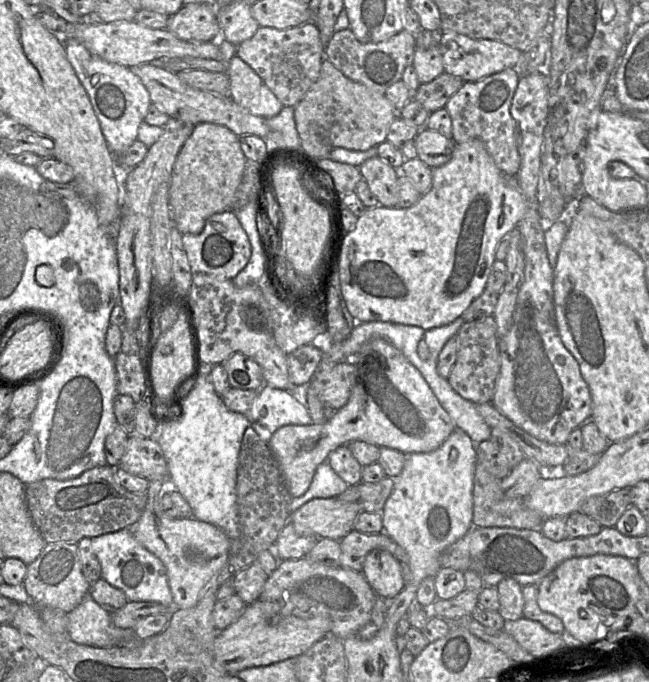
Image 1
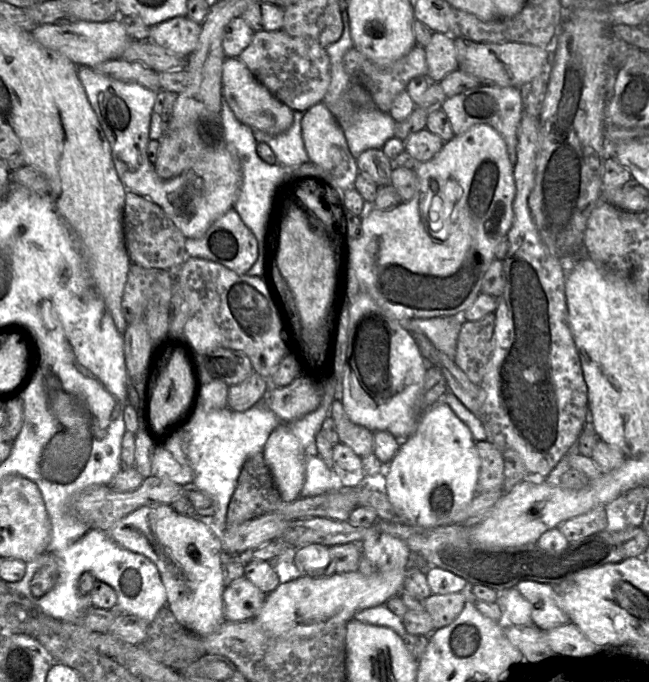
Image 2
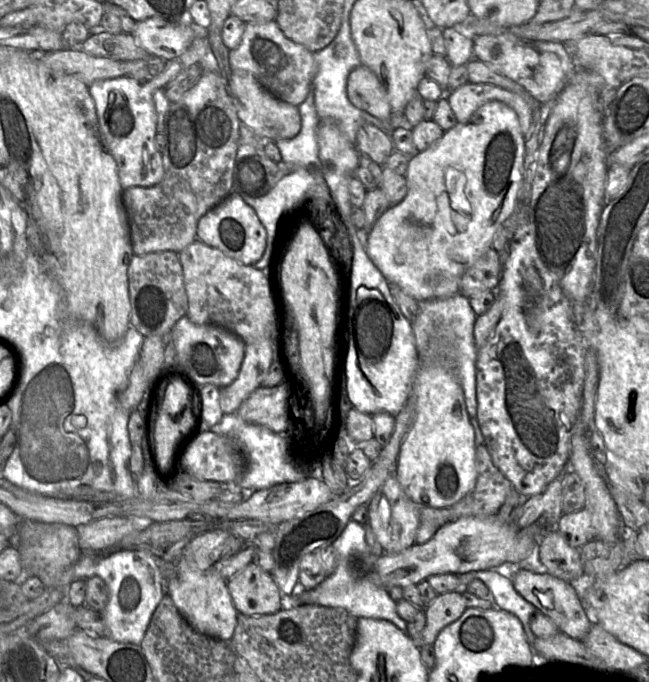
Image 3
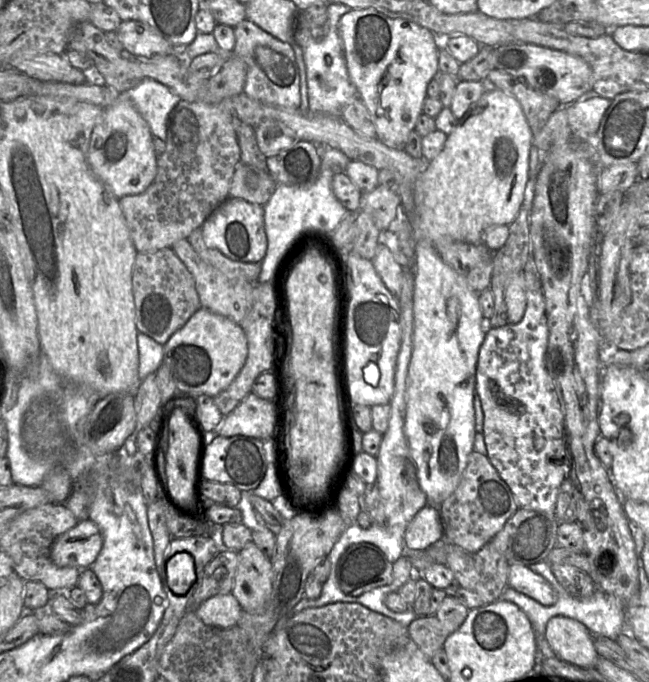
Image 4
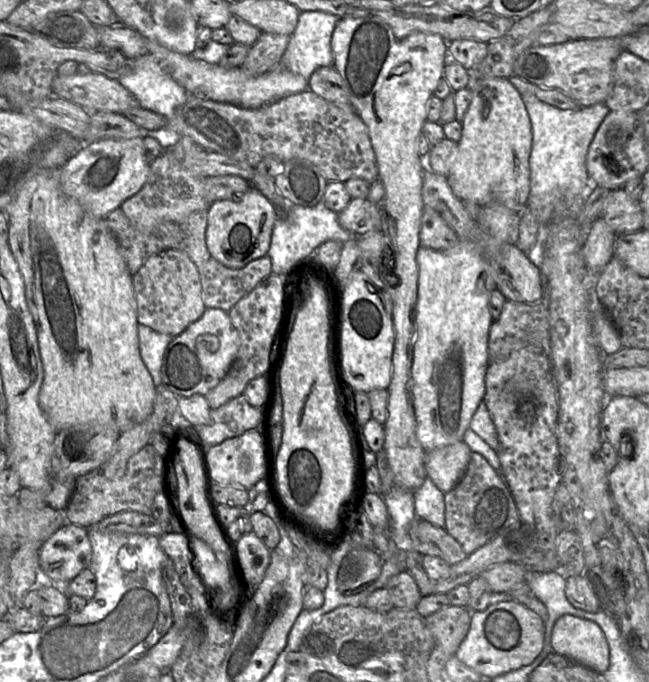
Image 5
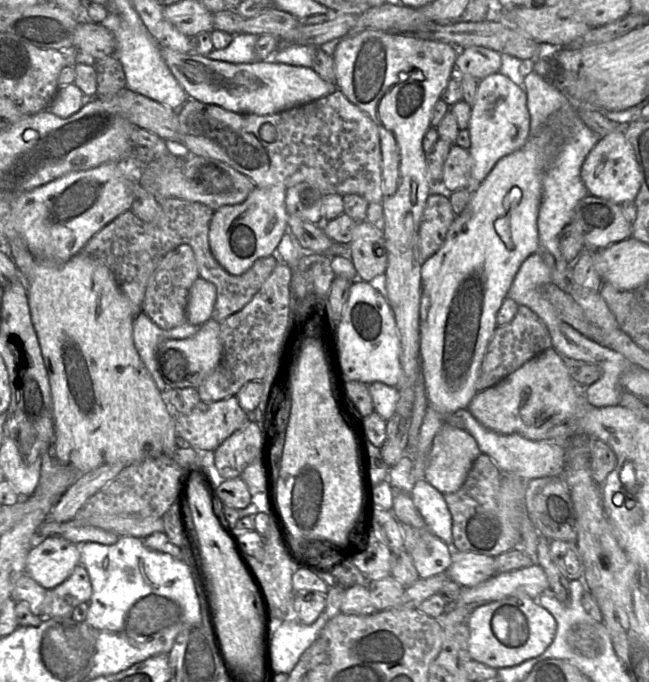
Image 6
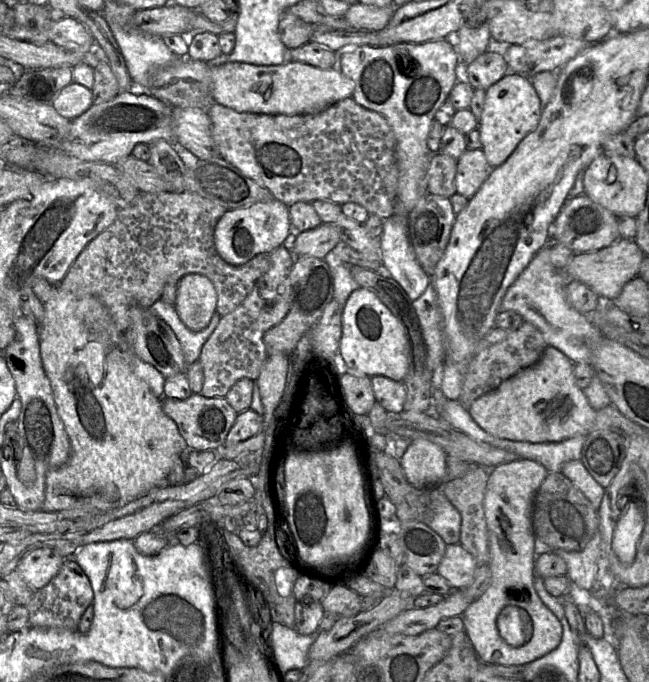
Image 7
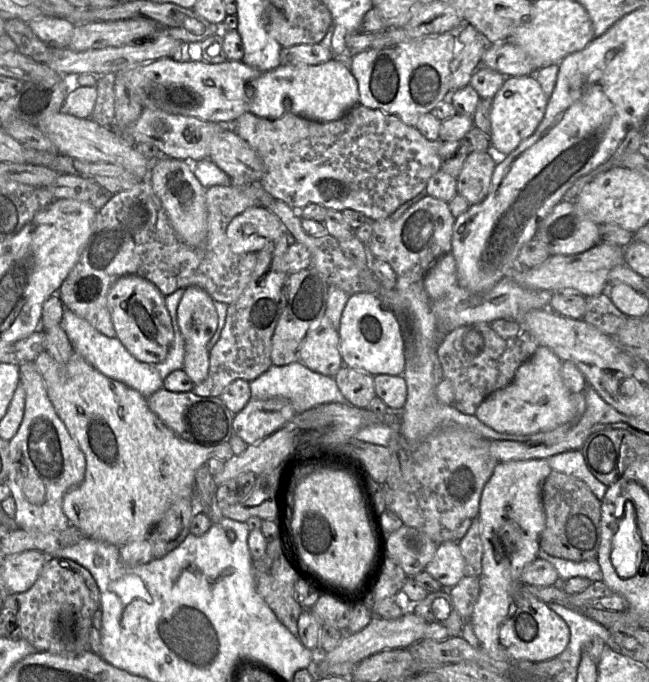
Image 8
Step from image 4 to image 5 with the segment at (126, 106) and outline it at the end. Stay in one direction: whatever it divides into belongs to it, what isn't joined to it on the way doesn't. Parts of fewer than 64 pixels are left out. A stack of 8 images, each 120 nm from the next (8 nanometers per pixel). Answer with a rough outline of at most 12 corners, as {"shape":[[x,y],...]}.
{"shape":[[143,137],[100,139],[61,187],[103,219],[143,188]]}

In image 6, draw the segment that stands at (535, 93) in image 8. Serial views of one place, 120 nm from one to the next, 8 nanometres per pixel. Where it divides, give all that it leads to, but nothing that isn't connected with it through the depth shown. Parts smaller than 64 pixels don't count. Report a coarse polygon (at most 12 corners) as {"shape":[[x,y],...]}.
{"shape":[[478,81],[467,127],[480,184],[530,133],[525,90]]}

